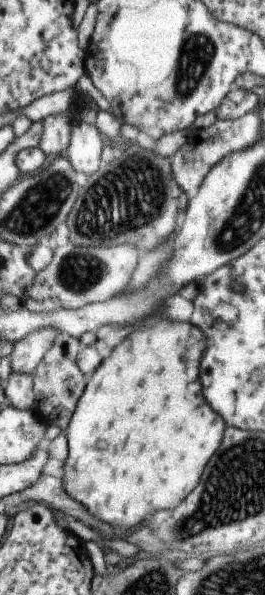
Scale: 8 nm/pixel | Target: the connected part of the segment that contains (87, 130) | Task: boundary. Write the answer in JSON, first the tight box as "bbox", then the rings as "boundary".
{"bbox":[65,121,103,178],"boundary":[[[77,121],[70,126],[65,156],[81,178],[95,172],[100,165],[99,155],[103,146],[100,135],[94,124]]]}

